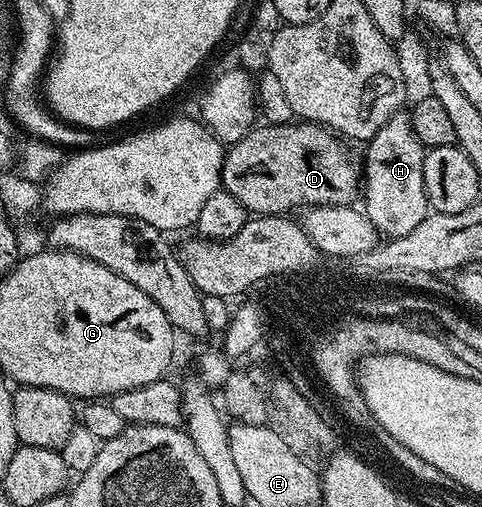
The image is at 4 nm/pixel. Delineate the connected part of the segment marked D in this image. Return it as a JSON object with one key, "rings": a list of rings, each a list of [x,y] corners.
{"rings":[[[290,122],[266,123],[263,128],[254,127],[241,140],[226,151],[221,164],[221,188],[243,202],[246,213],[259,216],[284,216],[293,211],[304,210],[318,204],[349,204],[352,196],[358,195],[363,184],[363,172],[349,157],[342,137],[332,133],[321,124]]]}

